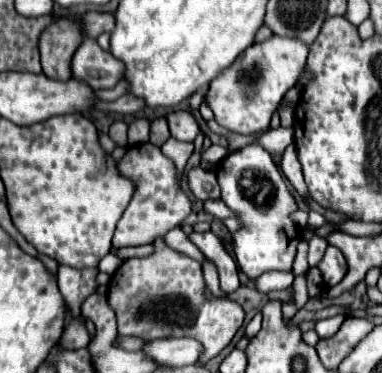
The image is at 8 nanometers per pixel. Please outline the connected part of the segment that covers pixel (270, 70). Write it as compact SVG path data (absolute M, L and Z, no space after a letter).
M271 36L261 44L249 46L221 76L217 76L207 92L209 108L219 126L239 134L253 134L269 128L269 120L277 110L285 92L297 84L297 76L305 66L309 48L297 38Z

